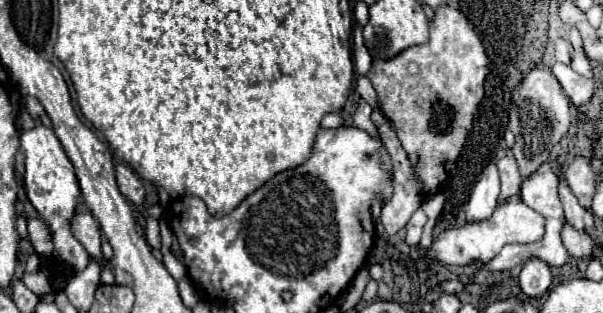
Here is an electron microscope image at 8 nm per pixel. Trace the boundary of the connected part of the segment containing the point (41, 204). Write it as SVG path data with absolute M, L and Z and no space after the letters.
M36 124L30 130L24 130L20 134L20 150L16 156L16 164L24 164L22 176L24 176L24 188L26 188L28 200L40 212L40 216L46 220L48 228L54 234L52 236L54 258L62 260L62 264L70 264L70 268L74 268L74 272L80 272L90 262L88 252L82 248L82 244L70 232L70 220L74 216L74 208L76 208L76 202L80 196L80 186L78 186L76 174L74 174L74 166L68 160L66 152L62 150L60 140L56 138L56 134L50 128L42 126L42 124Z

